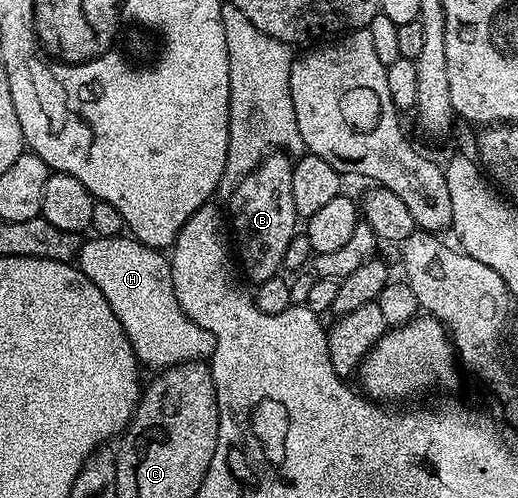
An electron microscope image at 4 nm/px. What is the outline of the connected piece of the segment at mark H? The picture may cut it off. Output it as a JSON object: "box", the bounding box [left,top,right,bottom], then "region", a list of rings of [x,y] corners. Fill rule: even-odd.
{"box":[76,234,214,371],"region":[[[122,234],[120,236],[93,236],[81,244],[76,256],[76,264],[81,272],[100,288],[108,301],[108,307],[120,319],[124,327],[124,335],[128,335],[128,343],[132,343],[132,351],[139,362],[153,371],[173,369],[180,365],[188,365],[192,361],[205,362],[214,353],[214,336],[204,327],[192,323],[188,315],[180,307],[176,299],[175,288],[172,287],[172,271],[169,258],[161,251],[148,248],[134,237]]]}

